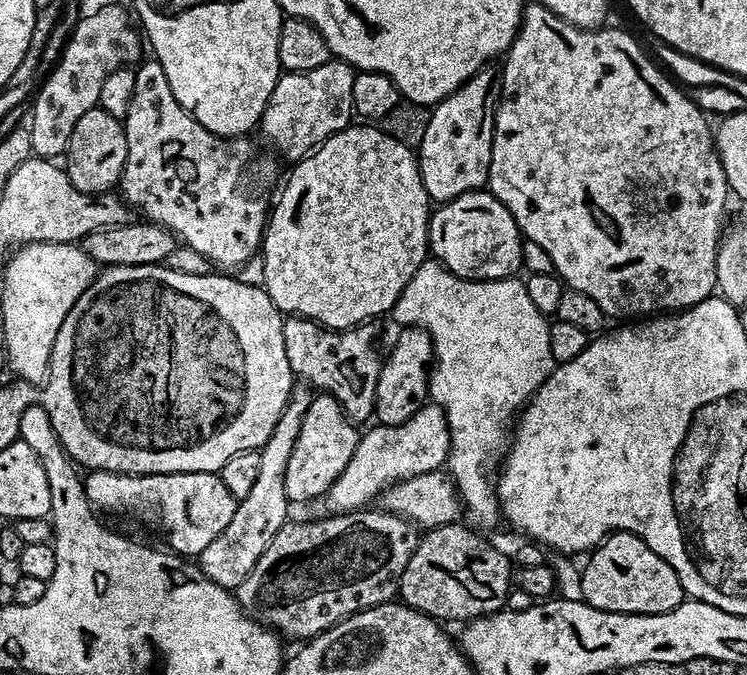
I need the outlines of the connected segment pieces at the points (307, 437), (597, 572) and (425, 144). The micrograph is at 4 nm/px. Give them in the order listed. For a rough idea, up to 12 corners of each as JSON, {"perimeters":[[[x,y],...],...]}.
{"perimeters":[[[313,395],[286,466],[293,505],[323,497],[361,433]],[[614,532],[587,557],[584,603],[653,616],[686,599],[642,538]],[[482,67],[431,109],[429,201],[487,185],[501,75]]]}

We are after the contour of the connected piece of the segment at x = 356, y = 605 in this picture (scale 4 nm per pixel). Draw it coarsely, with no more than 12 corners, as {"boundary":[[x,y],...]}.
{"boundary":[[392,511],[284,524],[240,607],[307,642],[389,603],[418,528]]}

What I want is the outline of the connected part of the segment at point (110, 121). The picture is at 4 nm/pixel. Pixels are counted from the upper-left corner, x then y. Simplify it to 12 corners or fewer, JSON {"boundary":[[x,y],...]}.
{"boundary":[[86,110],[66,171],[78,190],[115,189],[126,166],[121,117]]}

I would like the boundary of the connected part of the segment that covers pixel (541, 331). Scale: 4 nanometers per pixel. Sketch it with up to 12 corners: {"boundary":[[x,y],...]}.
{"boundary":[[435,258],[390,316],[425,328],[446,472],[471,523],[502,516],[494,473],[557,365],[523,279]]}

